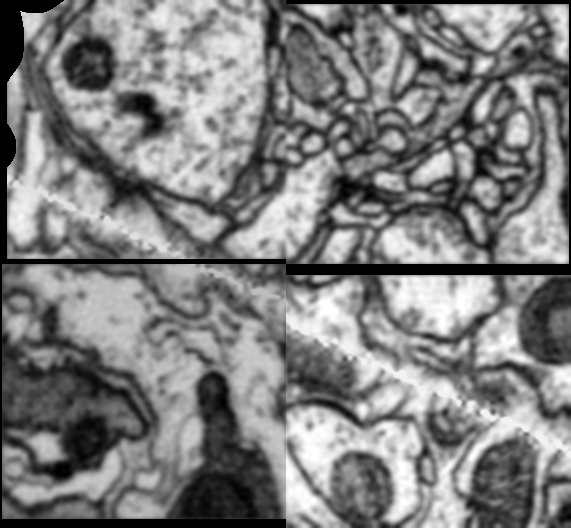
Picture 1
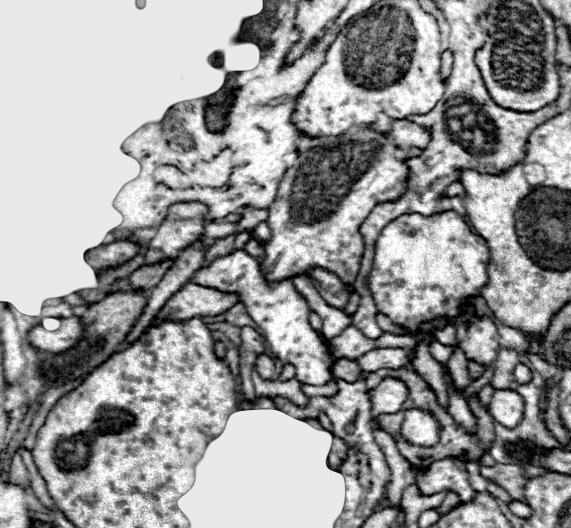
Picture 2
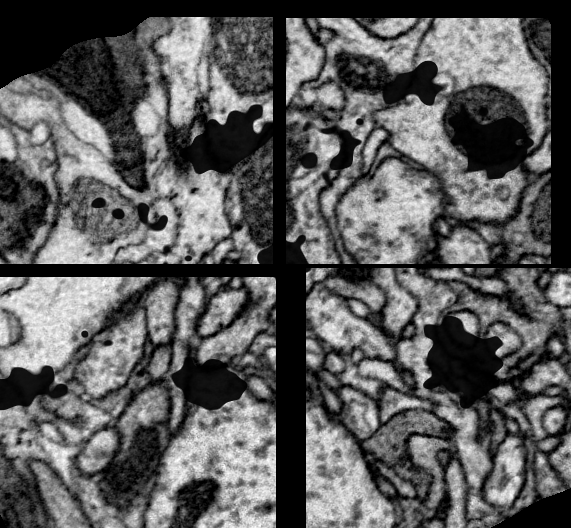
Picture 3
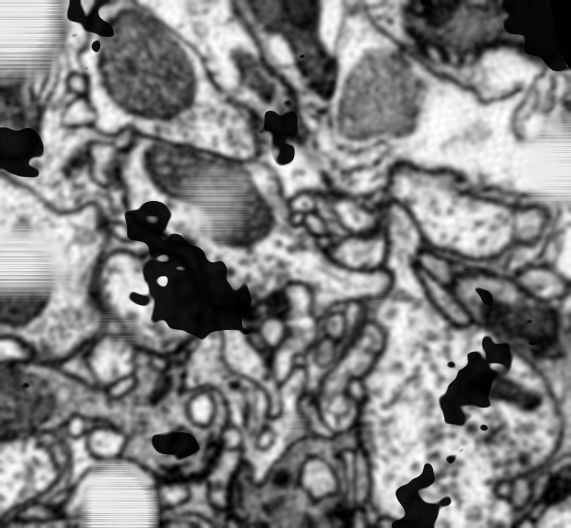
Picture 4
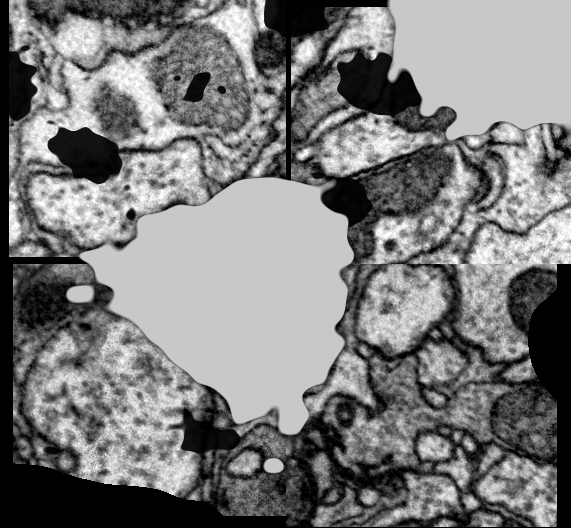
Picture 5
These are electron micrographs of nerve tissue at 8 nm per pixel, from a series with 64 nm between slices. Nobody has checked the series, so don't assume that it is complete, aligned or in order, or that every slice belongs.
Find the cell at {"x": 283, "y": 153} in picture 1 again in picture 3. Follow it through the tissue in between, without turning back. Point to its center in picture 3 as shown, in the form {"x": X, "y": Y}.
{"x": 333, "y": 362}

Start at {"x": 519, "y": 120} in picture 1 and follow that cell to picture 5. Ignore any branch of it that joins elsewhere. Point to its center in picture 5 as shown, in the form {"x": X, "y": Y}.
{"x": 434, "y": 447}

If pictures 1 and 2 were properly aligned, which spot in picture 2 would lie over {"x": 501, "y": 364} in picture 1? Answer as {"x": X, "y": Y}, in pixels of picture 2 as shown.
{"x": 495, "y": 183}

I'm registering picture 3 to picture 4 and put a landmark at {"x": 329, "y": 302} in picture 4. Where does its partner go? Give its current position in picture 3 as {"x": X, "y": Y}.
{"x": 266, "y": 334}

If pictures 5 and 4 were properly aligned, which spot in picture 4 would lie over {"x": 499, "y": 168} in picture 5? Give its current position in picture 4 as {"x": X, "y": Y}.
{"x": 83, "y": 148}

